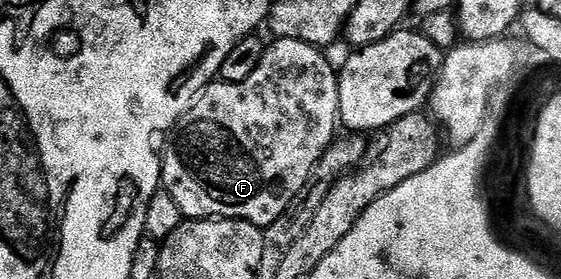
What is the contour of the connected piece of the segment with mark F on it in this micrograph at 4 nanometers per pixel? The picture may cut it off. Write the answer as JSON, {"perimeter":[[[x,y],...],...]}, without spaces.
{"perimeter":[[[273,39],[265,47],[262,54],[262,62],[258,62],[258,67],[254,69],[254,74],[246,78],[246,82],[226,82],[220,80],[213,82],[192,101],[192,104],[170,130],[167,137],[168,149],[162,152],[162,188],[178,202],[182,214],[189,220],[206,220],[209,218],[223,218],[225,220],[245,220],[261,230],[269,228],[282,214],[286,214],[286,206],[298,198],[302,186],[306,186],[306,178],[310,178],[310,170],[322,158],[325,150],[332,145],[332,141],[338,135],[338,121],[340,111],[338,110],[338,72],[327,60],[325,53],[321,49],[310,46],[306,42],[297,40],[277,40]]]}

